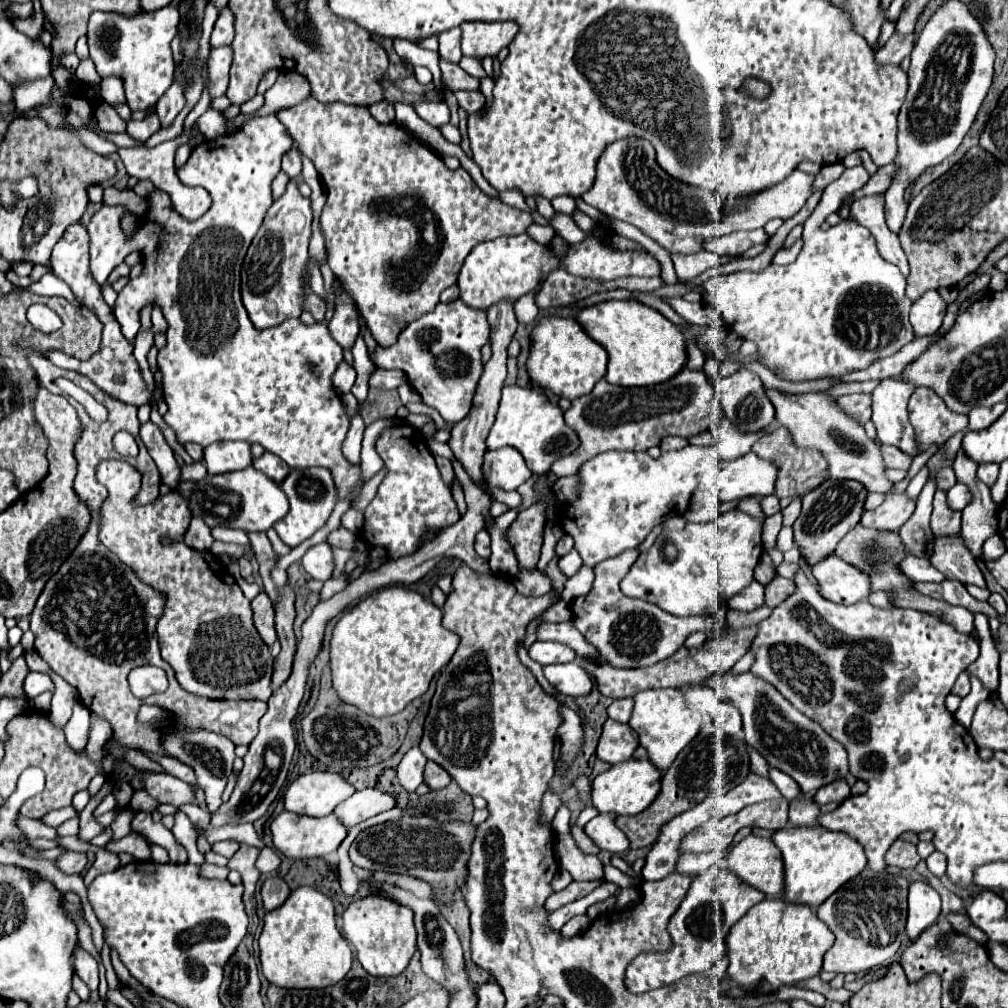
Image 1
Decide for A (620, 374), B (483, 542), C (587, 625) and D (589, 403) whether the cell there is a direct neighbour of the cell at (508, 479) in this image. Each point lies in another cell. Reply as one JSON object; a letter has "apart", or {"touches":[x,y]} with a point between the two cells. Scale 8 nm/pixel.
{"A":"apart","B":"apart","C":"apart","D":"apart"}

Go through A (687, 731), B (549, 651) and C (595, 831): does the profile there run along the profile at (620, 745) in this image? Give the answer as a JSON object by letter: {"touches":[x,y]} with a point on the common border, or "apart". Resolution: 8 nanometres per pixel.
{"A":{"touches":[634,732]},"B":"apart","C":"apart"}

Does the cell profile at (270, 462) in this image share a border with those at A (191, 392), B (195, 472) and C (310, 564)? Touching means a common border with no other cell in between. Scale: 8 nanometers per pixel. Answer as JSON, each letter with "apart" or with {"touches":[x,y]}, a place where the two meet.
{"A":{"touches":[280,458]},"B":"apart","C":"apart"}

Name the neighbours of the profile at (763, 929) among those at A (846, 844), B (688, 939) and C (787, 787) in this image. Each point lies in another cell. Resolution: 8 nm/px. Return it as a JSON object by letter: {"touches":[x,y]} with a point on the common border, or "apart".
{"A":{"touches":[797,903]},"B":{"touches":[738,921]},"C":"apart"}

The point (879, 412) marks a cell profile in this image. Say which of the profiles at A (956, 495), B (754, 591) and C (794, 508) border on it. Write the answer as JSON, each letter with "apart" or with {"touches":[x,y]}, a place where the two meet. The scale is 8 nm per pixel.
{"A":"apart","B":"apart","C":"apart"}

